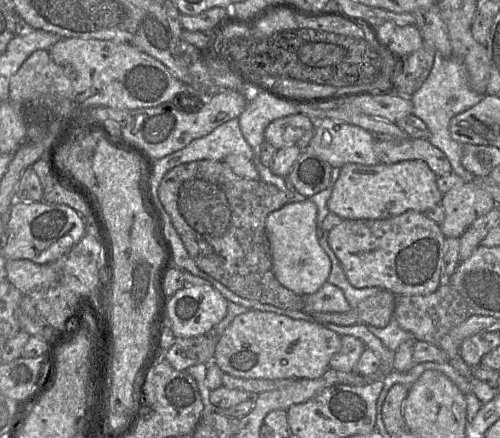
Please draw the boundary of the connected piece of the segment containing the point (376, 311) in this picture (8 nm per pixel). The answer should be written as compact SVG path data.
M387 290L364 299L356 308L346 313L315 312L310 314L317 323L334 323L339 326L366 325L386 327L393 317L395 295Z

